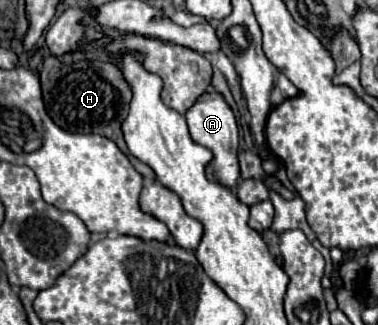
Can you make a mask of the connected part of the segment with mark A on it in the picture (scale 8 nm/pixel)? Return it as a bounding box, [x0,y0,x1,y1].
[185,91,239,187]

